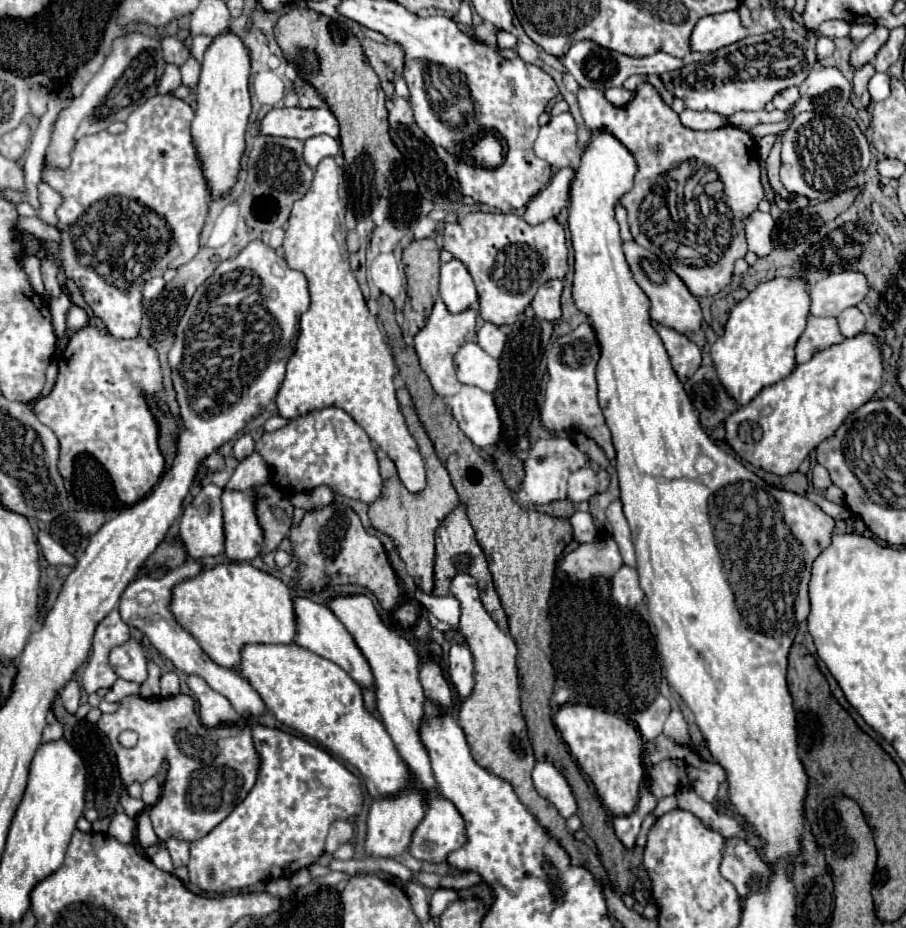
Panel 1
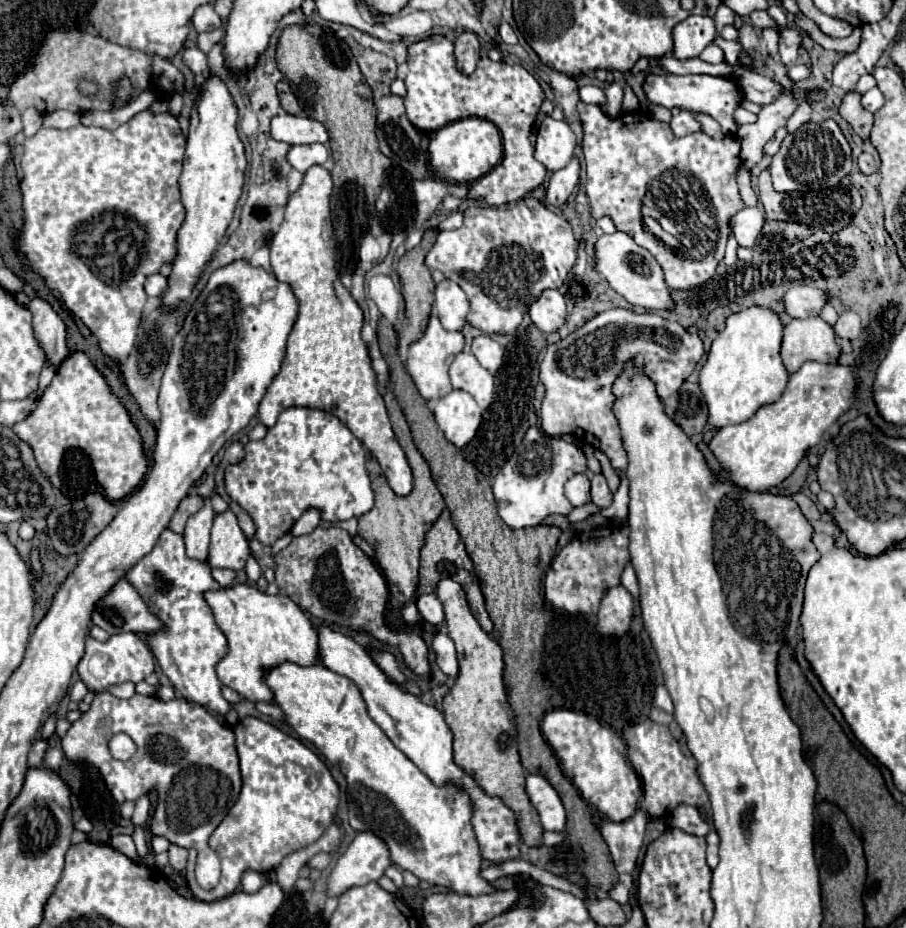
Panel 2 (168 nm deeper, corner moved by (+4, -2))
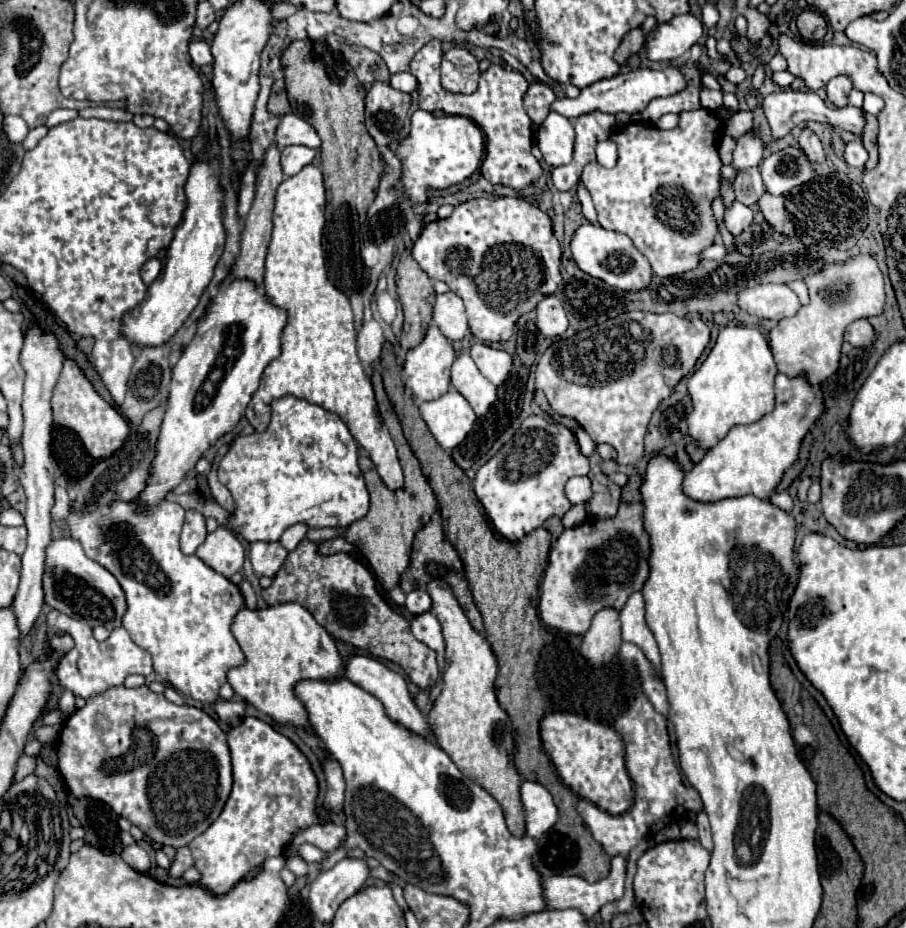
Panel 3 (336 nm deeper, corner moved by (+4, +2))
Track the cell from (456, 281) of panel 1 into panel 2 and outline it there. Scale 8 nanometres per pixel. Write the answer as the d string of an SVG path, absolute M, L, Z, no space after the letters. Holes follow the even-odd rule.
M442 280L440 284L436 284L434 312L446 330L462 330L462 326L466 324L468 308L470 302L462 288L458 288L458 284L454 284L452 280Z

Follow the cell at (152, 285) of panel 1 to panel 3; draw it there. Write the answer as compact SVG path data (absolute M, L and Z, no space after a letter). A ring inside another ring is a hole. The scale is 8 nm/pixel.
M150 258L144 266L142 266L142 280L146 282L146 284L150 284L158 274L160 274L160 268L162 268L162 264L160 264L160 260L158 258Z

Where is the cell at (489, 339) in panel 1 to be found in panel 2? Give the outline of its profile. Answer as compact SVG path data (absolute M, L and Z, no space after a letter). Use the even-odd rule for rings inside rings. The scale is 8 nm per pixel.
M480 334L474 338L472 342L472 354L478 358L478 362L490 370L492 374L500 368L502 364L502 356L504 356L504 348L488 334Z

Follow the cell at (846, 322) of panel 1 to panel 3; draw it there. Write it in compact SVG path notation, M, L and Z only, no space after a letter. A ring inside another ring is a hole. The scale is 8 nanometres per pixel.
M868 320L852 322L844 332L844 340L850 342L854 348L868 348L870 344L874 344L874 336L876 332Z

